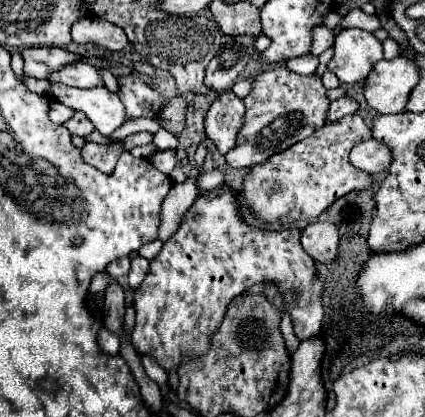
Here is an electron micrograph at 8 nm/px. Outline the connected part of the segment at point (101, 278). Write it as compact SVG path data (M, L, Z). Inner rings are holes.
M97 273L97 275L91 279L91 283L89 283L89 293L91 293L91 295L95 295L95 293L103 295L103 293L105 293L105 287L107 287L107 277L105 277L103 273Z

